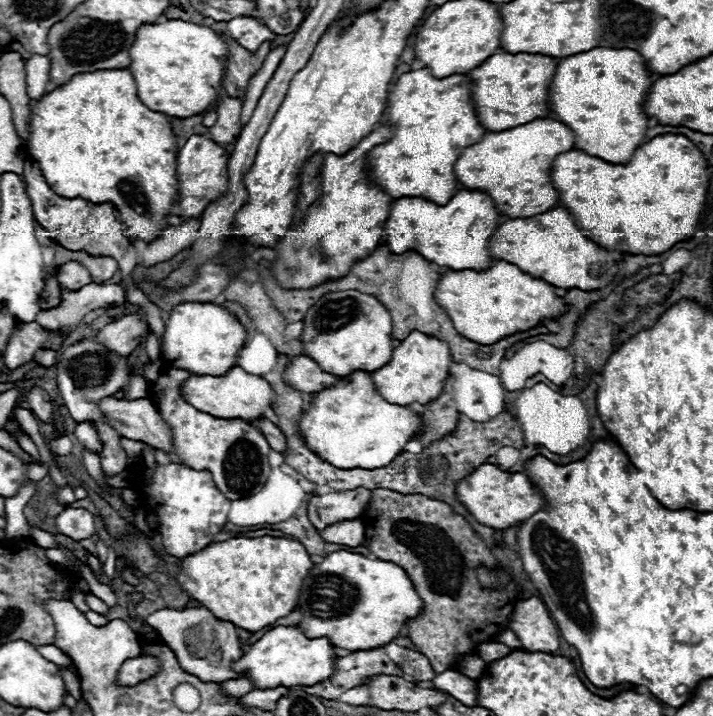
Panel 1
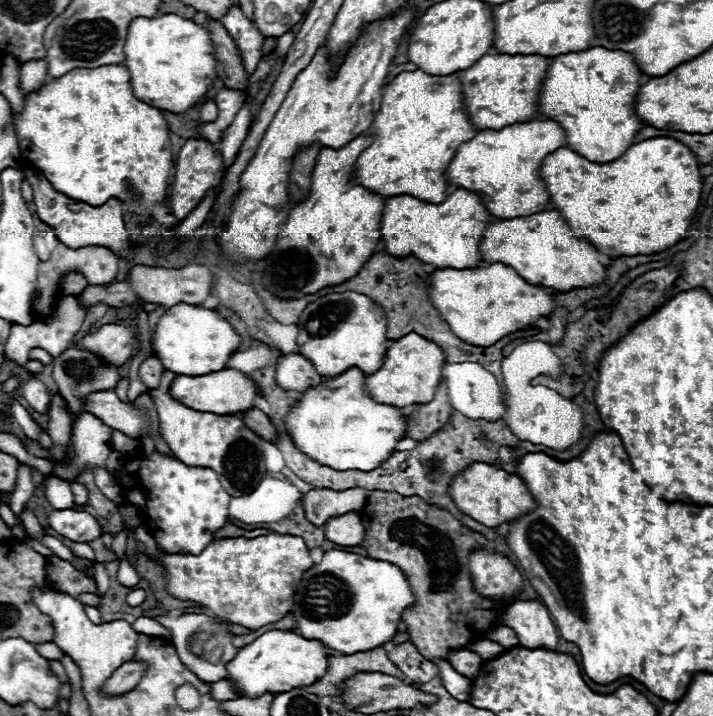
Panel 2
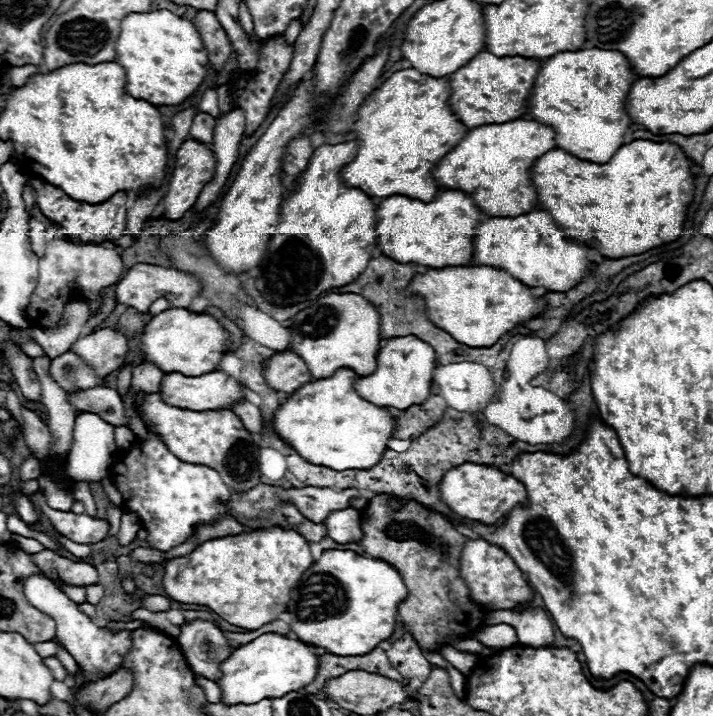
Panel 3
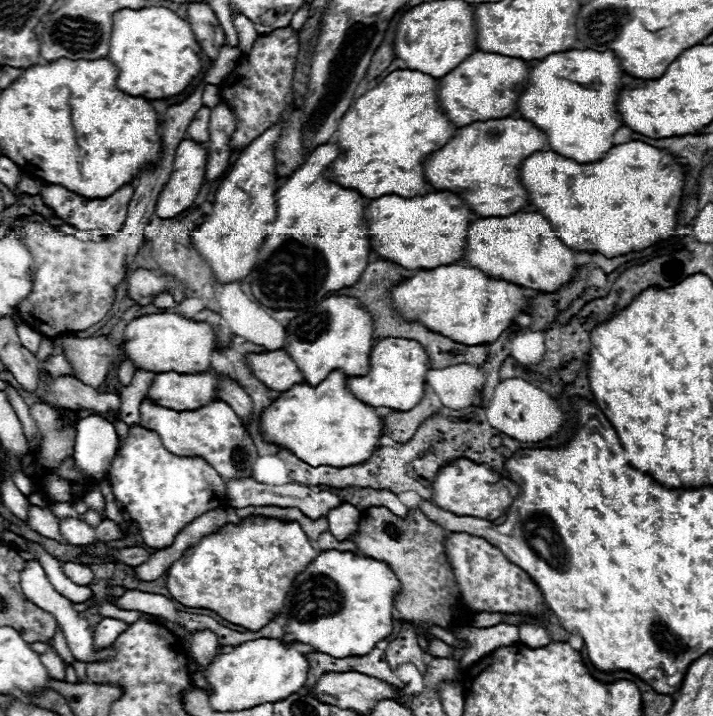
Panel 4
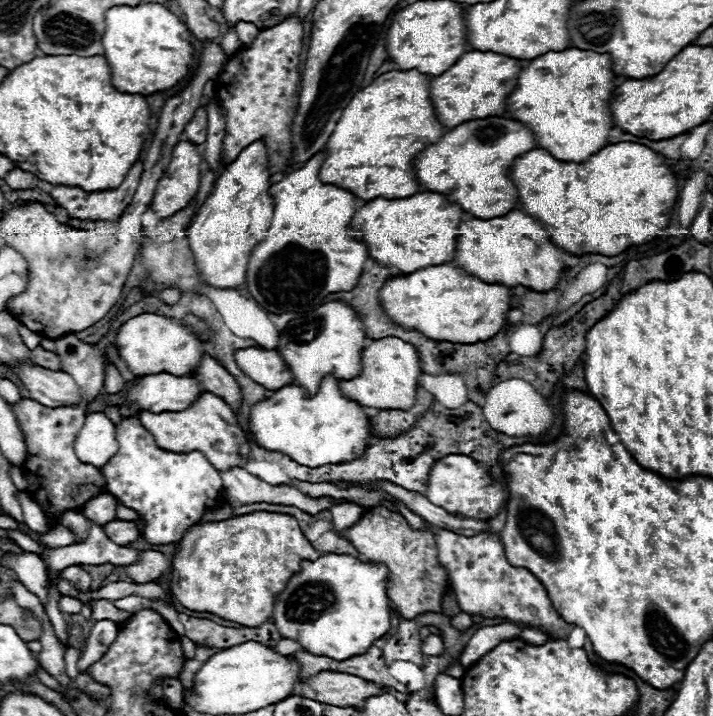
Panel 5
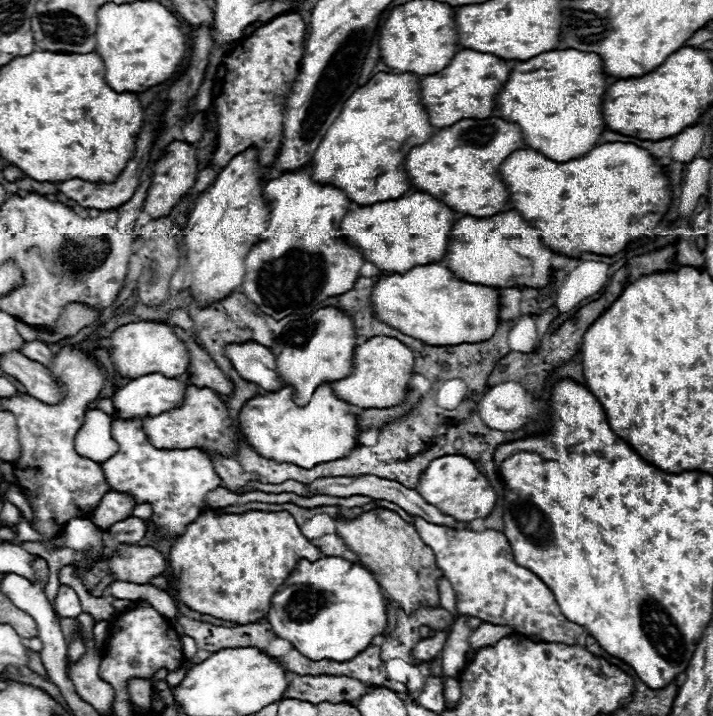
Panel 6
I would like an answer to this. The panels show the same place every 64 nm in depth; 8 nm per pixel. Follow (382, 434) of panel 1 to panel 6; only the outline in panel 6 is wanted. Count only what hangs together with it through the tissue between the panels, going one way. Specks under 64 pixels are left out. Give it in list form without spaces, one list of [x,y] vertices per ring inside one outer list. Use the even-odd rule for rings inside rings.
[[[324,382],[314,392],[312,400],[304,406],[294,402],[294,388],[284,386],[268,396],[252,398],[244,404],[240,412],[240,430],[248,444],[254,446],[258,454],[264,458],[274,458],[278,462],[292,462],[302,468],[312,468],[316,464],[334,462],[350,456],[350,452],[358,446],[358,422],[356,412],[352,412],[352,404],[340,400],[330,382]]]

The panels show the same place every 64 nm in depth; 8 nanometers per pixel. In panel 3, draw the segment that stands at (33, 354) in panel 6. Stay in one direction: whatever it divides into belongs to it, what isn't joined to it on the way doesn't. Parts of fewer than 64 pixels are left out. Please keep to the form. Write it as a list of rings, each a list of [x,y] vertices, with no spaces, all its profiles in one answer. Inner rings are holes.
[[[72,350],[50,360],[50,376],[66,392],[76,390],[76,388],[80,388],[80,390],[96,388],[96,386],[102,386],[104,380],[106,380],[106,378],[98,378],[94,368],[90,368]]]

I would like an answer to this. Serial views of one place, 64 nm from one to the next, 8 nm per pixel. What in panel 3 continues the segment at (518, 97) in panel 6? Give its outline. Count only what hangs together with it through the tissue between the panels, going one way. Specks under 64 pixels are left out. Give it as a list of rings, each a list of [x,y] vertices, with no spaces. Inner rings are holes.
[[[590,48],[590,50],[576,50],[576,52],[560,52],[544,60],[542,70],[538,72],[538,82],[534,84],[534,94],[530,96],[528,114],[542,124],[550,124],[556,130],[558,148],[574,154],[576,158],[604,164],[618,152],[620,146],[624,146],[624,134],[632,128],[632,120],[624,104],[636,78],[638,76],[632,72],[630,62],[618,50]]]

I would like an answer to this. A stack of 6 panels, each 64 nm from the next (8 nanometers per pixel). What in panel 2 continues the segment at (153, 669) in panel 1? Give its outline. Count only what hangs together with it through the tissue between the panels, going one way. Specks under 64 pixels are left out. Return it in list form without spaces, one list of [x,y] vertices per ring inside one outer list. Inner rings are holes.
[[[124,662],[106,682],[104,692],[106,694],[124,694],[132,690],[142,680],[146,670],[148,670],[146,662]]]

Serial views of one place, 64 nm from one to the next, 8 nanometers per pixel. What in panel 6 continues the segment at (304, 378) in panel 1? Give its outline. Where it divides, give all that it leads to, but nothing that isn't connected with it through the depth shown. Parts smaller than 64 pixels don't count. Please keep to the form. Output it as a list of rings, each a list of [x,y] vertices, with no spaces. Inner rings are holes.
[[[244,342],[238,346],[228,346],[226,354],[228,354],[232,366],[238,370],[238,374],[242,374],[242,378],[246,378],[250,382],[256,382],[260,388],[274,392],[284,386],[284,380],[276,374],[276,356],[270,352],[270,348],[258,346],[256,342]]]

